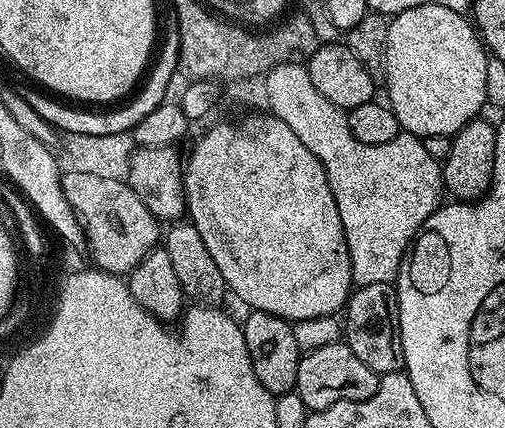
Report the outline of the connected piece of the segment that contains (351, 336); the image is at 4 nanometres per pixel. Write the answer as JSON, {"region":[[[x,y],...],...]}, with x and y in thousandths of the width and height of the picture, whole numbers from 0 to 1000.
{"region":[[[772,659],[723,664],[697,675],[683,717],[683,797],[701,827],[729,860],[752,879],[786,874],[800,862],[794,813],[794,766],[790,764],[790,703],[782,671]]]}

